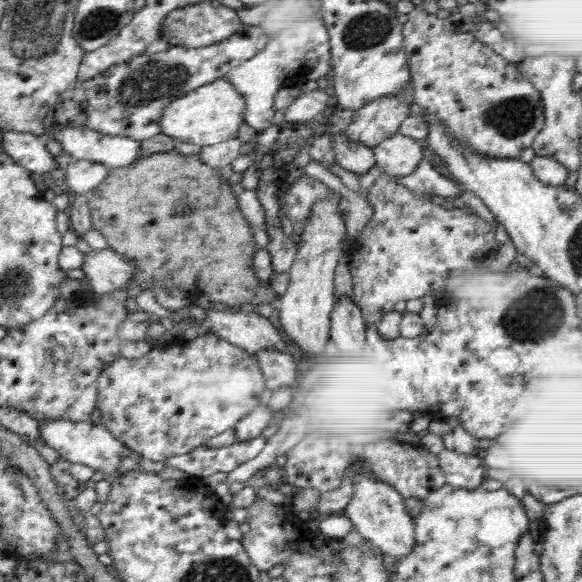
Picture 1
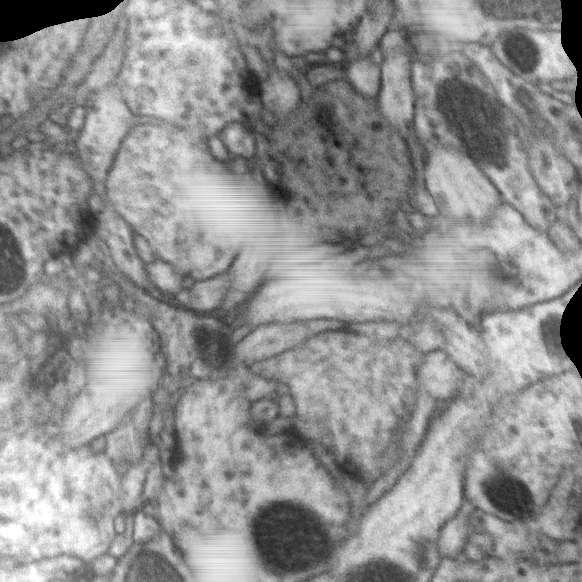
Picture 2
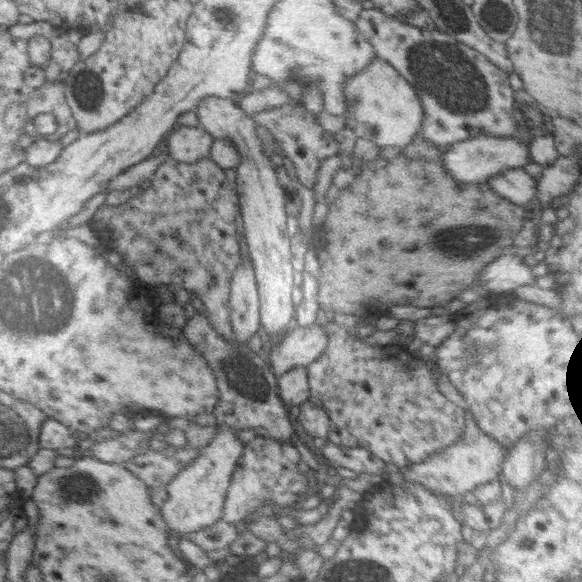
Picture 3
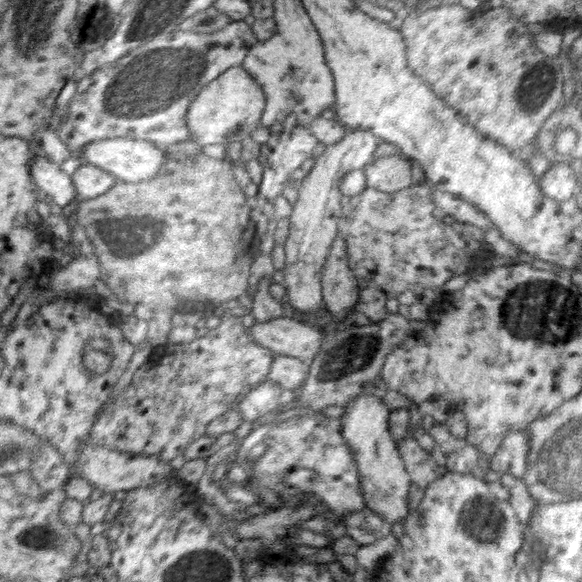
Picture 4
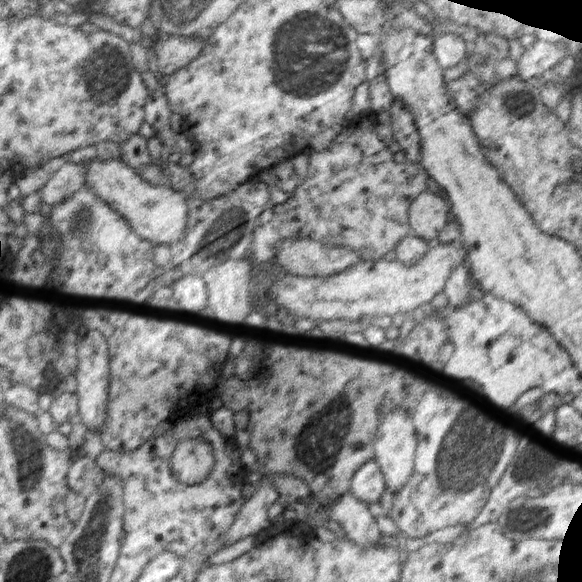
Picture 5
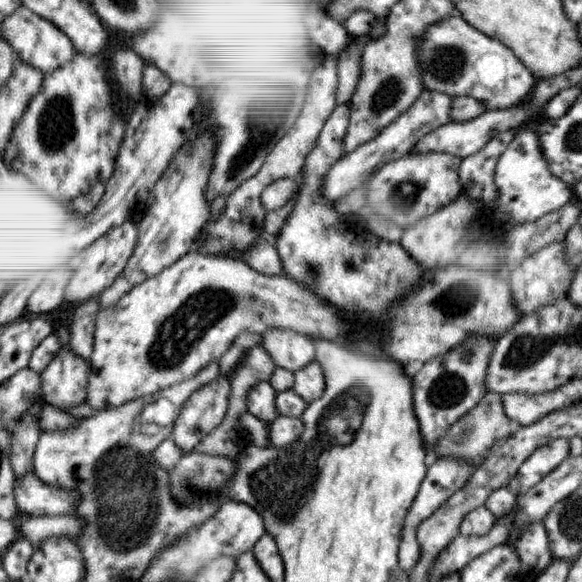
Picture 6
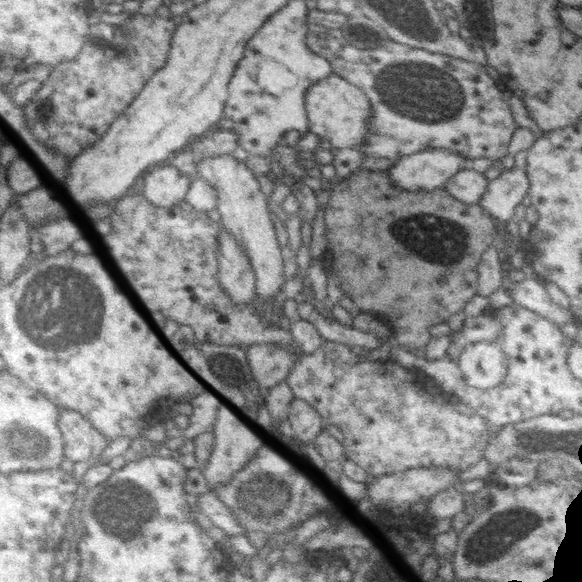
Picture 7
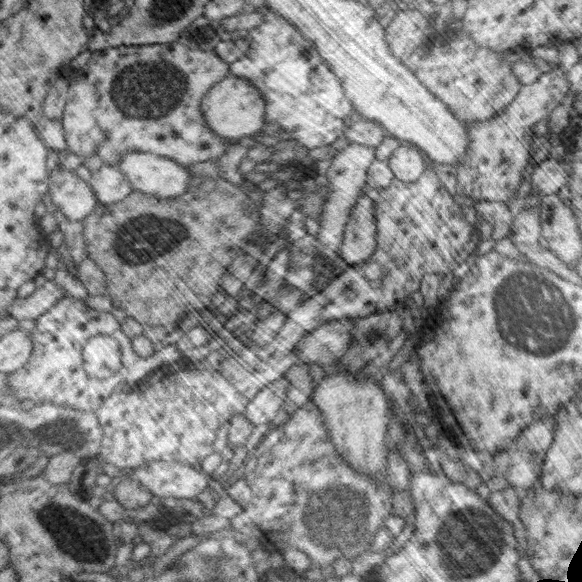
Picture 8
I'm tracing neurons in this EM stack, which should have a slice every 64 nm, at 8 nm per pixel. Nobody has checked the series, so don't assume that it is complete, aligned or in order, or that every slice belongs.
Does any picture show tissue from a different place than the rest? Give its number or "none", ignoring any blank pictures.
6

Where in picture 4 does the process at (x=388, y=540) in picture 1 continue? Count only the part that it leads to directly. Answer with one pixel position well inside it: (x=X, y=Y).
(x=381, y=477)

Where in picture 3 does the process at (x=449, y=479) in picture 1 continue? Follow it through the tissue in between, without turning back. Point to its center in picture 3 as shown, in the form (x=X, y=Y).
(x=117, y=452)

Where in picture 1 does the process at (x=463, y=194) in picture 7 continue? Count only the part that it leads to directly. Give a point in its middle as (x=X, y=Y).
(x=82, y=176)

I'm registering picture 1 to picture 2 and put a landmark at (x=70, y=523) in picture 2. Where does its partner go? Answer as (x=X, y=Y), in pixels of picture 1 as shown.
(x=484, y=539)

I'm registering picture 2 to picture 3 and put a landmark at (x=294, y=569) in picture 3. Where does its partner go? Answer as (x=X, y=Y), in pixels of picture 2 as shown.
(x=29, y=319)

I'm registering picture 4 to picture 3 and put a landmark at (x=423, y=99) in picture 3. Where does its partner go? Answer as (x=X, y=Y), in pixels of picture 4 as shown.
(x=181, y=102)

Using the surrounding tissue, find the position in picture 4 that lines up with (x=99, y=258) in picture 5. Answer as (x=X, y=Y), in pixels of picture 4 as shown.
(x=304, y=468)

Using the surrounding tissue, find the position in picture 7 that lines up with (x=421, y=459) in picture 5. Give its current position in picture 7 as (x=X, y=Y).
(x=441, y=138)

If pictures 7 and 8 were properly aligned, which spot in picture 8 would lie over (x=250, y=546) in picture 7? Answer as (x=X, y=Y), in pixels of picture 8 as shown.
(x=346, y=567)

